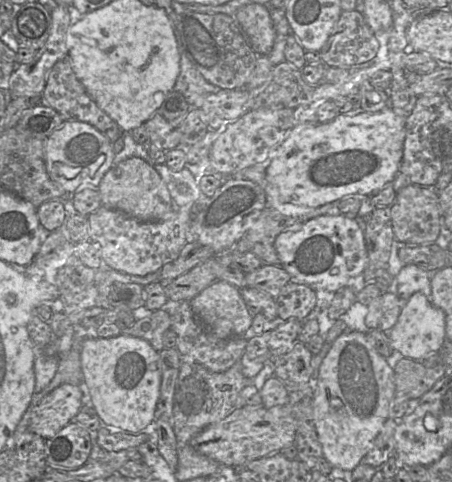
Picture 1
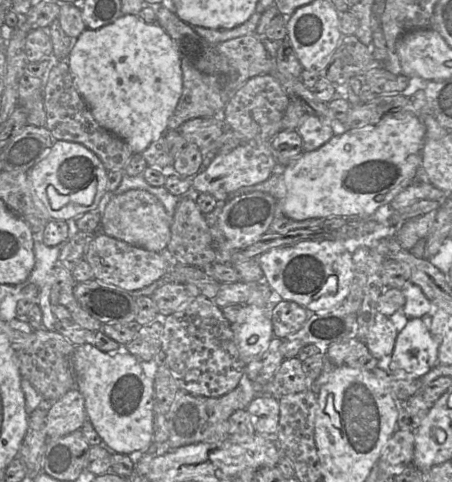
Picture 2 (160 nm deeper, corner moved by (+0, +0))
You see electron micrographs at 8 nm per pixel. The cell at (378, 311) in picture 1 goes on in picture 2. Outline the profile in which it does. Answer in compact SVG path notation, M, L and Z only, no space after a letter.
M377 313L365 338L370 353L378 360L378 367L389 370L398 331L390 317Z

